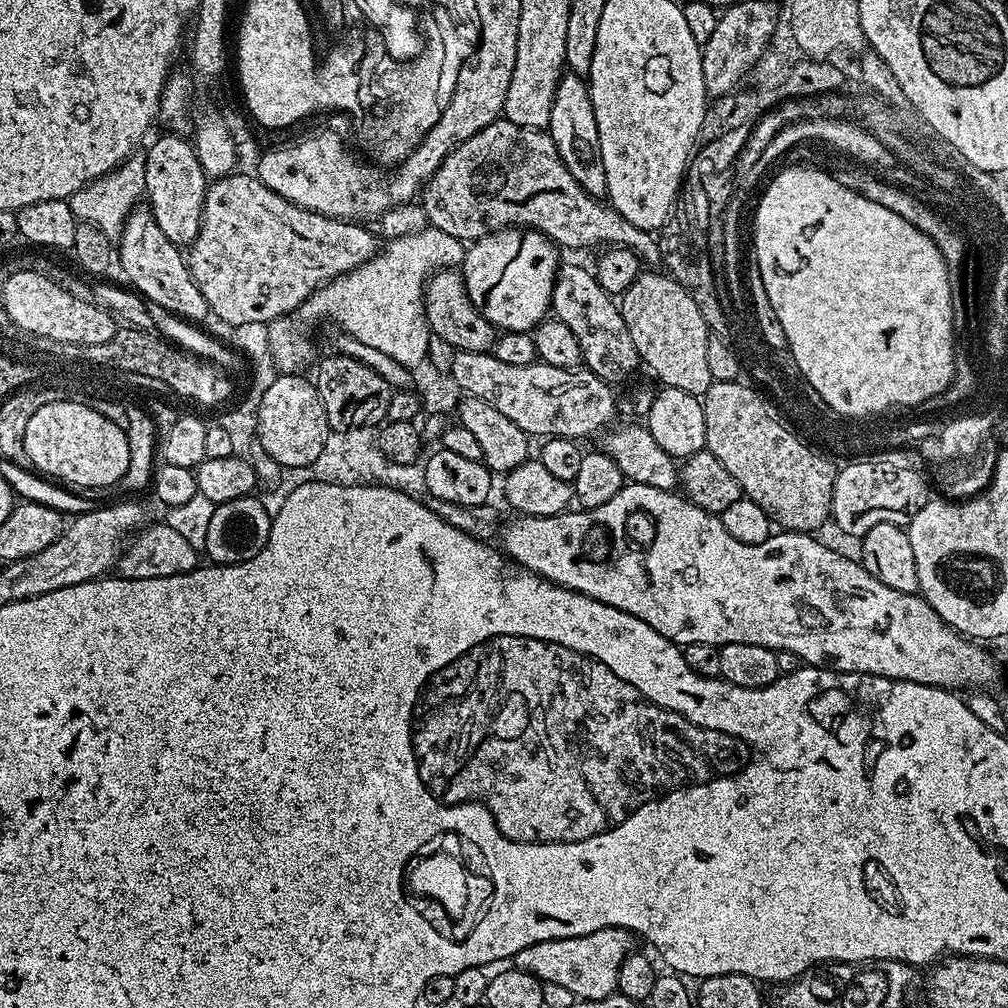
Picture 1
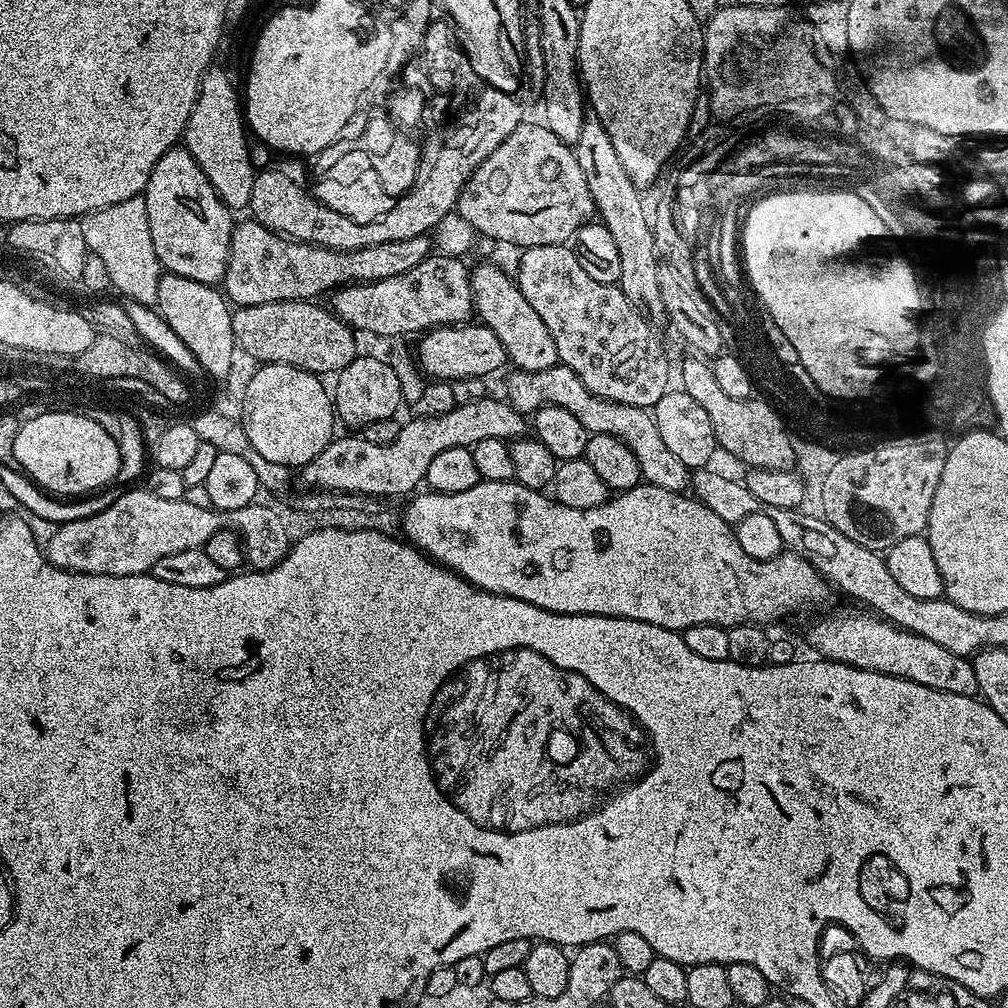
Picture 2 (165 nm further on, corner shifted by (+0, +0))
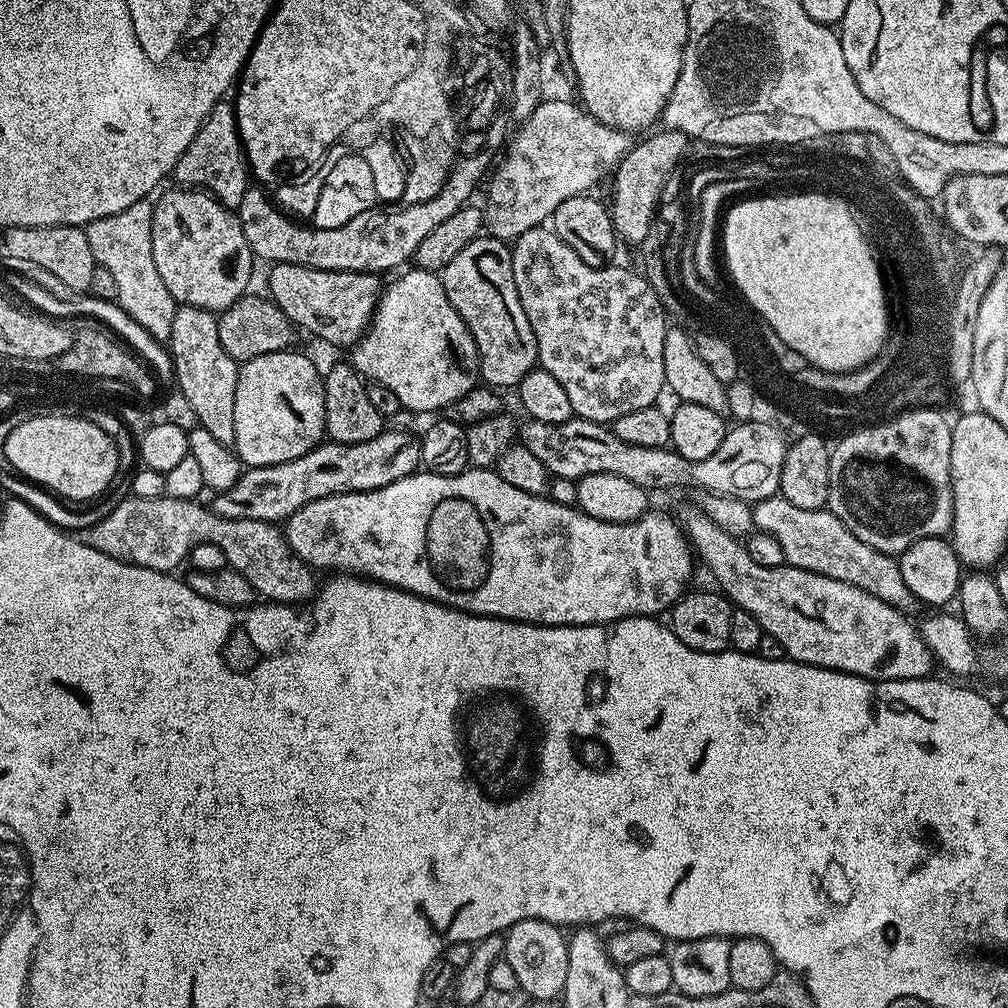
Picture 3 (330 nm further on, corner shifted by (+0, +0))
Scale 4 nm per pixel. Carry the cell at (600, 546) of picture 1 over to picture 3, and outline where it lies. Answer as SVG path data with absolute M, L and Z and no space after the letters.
M469 467L457 476L443 476L417 470L411 476L398 478L398 482L390 482L390 486L382 486L378 490L347 492L318 498L288 517L286 535L288 545L294 550L294 554L302 558L302 562L306 562L313 570L325 568L328 574L355 574L361 578L389 584L391 588L413 592L415 596L447 604L450 608L457 608L460 612L469 612L475 616L497 616L503 620L518 620L526 624L548 624L552 628L575 624L611 624L614 620L625 620L627 616L659 617L659 612L667 613L680 599L686 588L684 583L692 576L692 560L694 564L694 553L688 537L673 517L671 520L670 517L652 510L625 524L602 522L590 514L581 512L575 506L560 505L547 495L535 496L526 494L526 490L517 490L492 468Z

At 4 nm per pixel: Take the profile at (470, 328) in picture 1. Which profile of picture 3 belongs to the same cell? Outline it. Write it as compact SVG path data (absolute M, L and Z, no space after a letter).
M272 264L269 269L267 295L297 329L305 328L328 344L347 346L355 345L367 332L380 303L382 283L377 273L318 270L297 264Z

